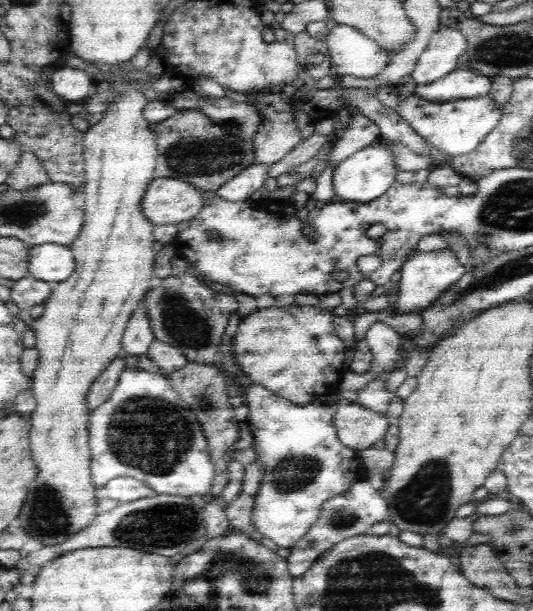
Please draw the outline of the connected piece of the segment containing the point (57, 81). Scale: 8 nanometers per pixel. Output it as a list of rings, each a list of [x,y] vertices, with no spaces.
[[[59,66],[51,75],[52,88],[68,103],[84,101],[91,93],[95,81],[82,69],[71,66]]]

